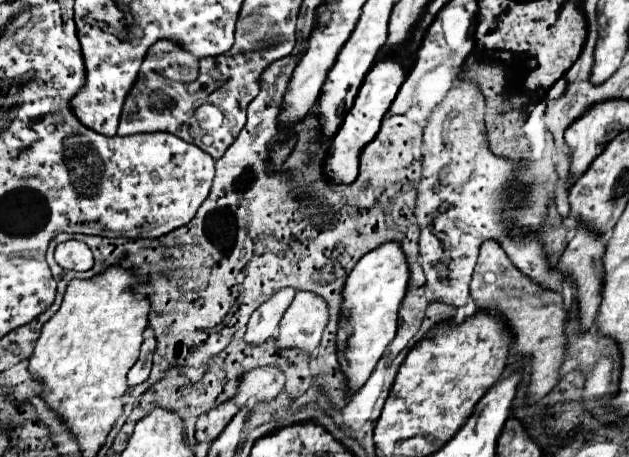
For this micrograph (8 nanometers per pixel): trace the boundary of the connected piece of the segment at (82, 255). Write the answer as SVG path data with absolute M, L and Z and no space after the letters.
M68 240L64 244L60 244L56 248L56 262L62 266L62 268L68 268L68 270L90 270L94 266L94 258L92 258L92 252L86 244L82 242L76 242L76 240Z

